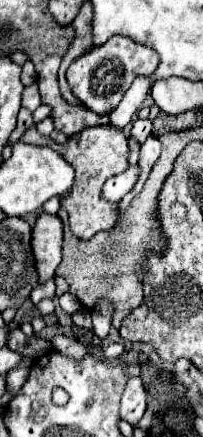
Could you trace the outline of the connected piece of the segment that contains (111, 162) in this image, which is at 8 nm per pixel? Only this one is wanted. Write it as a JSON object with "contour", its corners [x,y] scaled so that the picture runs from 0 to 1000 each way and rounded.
{"contour":[[[542,284],[532,288],[473,288],[473,293],[433,293],[433,297],[355,311],[355,316],[335,316],[325,330],[276,330],[246,316],[217,316],[207,307],[187,307],[177,293],[148,293],[108,311],[108,325],[177,330],[177,334],[236,334],[236,339],[276,343],[374,389],[365,426],[355,426],[345,444],[325,444],[305,453],[305,476],[335,481],[345,526],[394,549],[443,549],[473,531],[542,526],[562,517],[571,494],[581,494],[581,467],[512,458],[493,444],[502,444],[512,416],[542,403],[591,398],[601,389],[631,384],[631,316],[601,307],[601,297],[571,297]]]}

